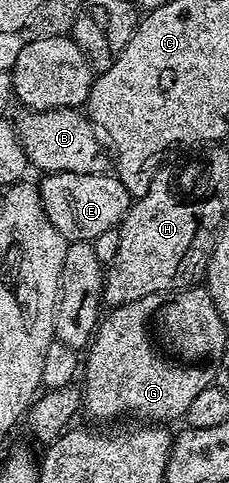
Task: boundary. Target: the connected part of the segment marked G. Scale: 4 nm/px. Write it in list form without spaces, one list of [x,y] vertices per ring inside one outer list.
[[[138,300],[118,304],[97,325],[97,331],[83,360],[83,412],[97,420],[136,418],[141,422],[180,421],[191,407],[191,401],[202,391],[201,384],[213,381],[205,372],[181,372],[165,360],[153,356],[145,340],[145,316],[149,308]]]

